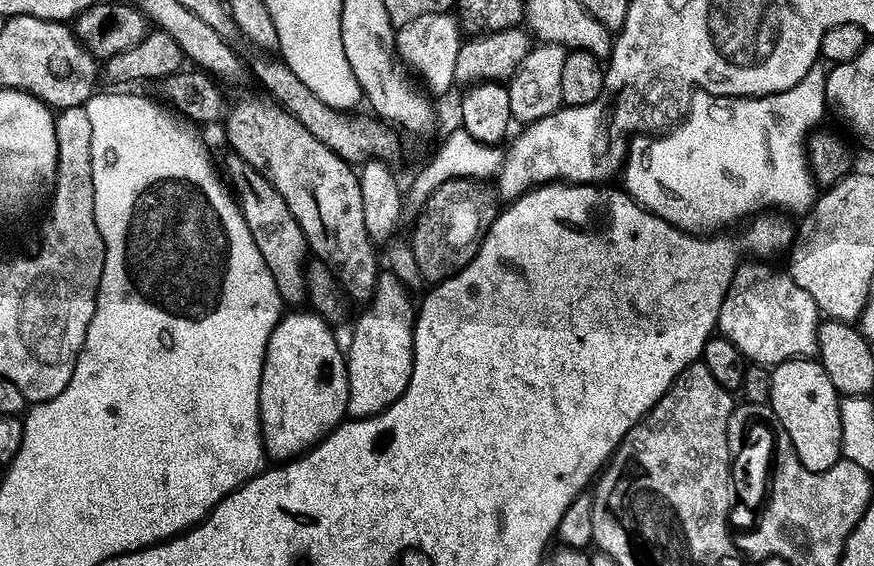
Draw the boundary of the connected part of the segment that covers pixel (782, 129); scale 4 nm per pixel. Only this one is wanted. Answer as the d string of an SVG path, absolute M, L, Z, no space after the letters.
M820 66L811 68L806 74L806 78L802 78L802 82L798 82L781 92L772 92L769 96L712 96L709 92L693 91L691 108L688 111L687 119L671 134L661 135L659 137L661 140L656 140L649 146L648 164L644 160L639 160L636 156L629 155L627 157L622 169L622 177L624 176L623 191L627 192L637 204L648 209L654 215L662 217L666 222L670 222L675 228L693 234L716 234L727 229L724 228L727 224L732 224L735 220L742 219L743 216L752 218L765 210L783 210L788 214L793 214L792 212L807 213L808 209L815 204L818 195L818 185L812 179L812 170L808 166L806 141L813 129L819 125L816 123L823 118L824 108L826 109L824 99L824 77L826 72L822 68Z

